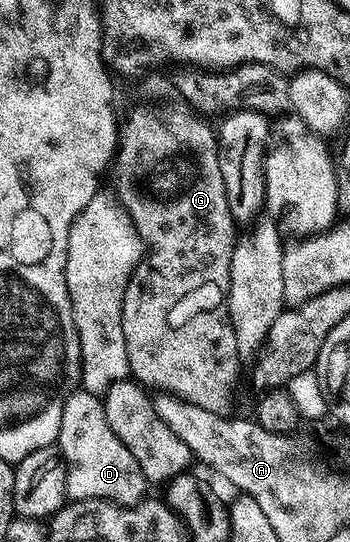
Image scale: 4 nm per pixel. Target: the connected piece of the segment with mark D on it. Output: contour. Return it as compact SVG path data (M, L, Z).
M74 390L63 408L56 447L65 461L65 495L74 500L110 500L113 504L132 506L146 499L147 481L139 462L119 442L107 422L102 397L84 390Z

